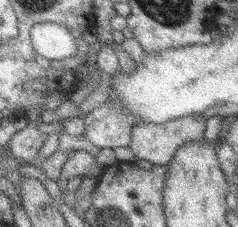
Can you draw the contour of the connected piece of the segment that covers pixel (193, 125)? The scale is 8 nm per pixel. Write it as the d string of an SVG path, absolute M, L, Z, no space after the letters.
M197 114L169 120L159 126L136 124L129 150L135 154L135 160L147 160L152 165L167 164L181 146L203 141L205 132L206 119Z

